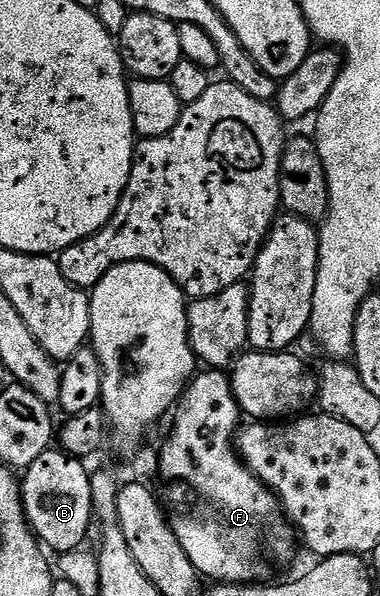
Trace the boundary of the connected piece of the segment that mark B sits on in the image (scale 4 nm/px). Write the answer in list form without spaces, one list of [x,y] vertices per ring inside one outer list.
[[[50,448],[42,452],[42,456],[38,456],[38,460],[34,460],[34,464],[30,464],[22,474],[24,511],[28,523],[41,543],[49,551],[56,550],[57,555],[81,549],[88,529],[92,524],[94,526],[90,470],[84,465],[81,459],[59,448]]]

